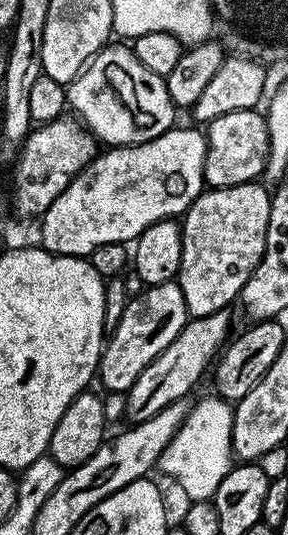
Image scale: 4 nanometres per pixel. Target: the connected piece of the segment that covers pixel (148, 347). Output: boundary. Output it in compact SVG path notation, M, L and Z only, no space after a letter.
M164 282L154 286L146 286L144 292L129 298L123 308L123 316L119 320L119 328L108 335L101 352L99 382L109 390L124 392L139 380L139 372L179 336L179 332L190 319L189 309L183 300L183 292L178 282Z

